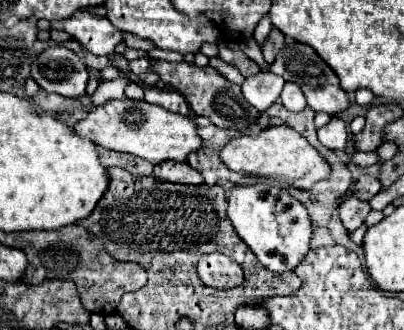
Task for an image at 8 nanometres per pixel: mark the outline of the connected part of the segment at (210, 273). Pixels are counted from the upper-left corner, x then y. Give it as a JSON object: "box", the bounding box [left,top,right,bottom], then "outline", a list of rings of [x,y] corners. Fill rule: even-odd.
{"box":[197,252,243,290],"outline":[[[221,252],[205,254],[197,262],[197,274],[205,286],[227,290],[243,282],[243,268]]]}

